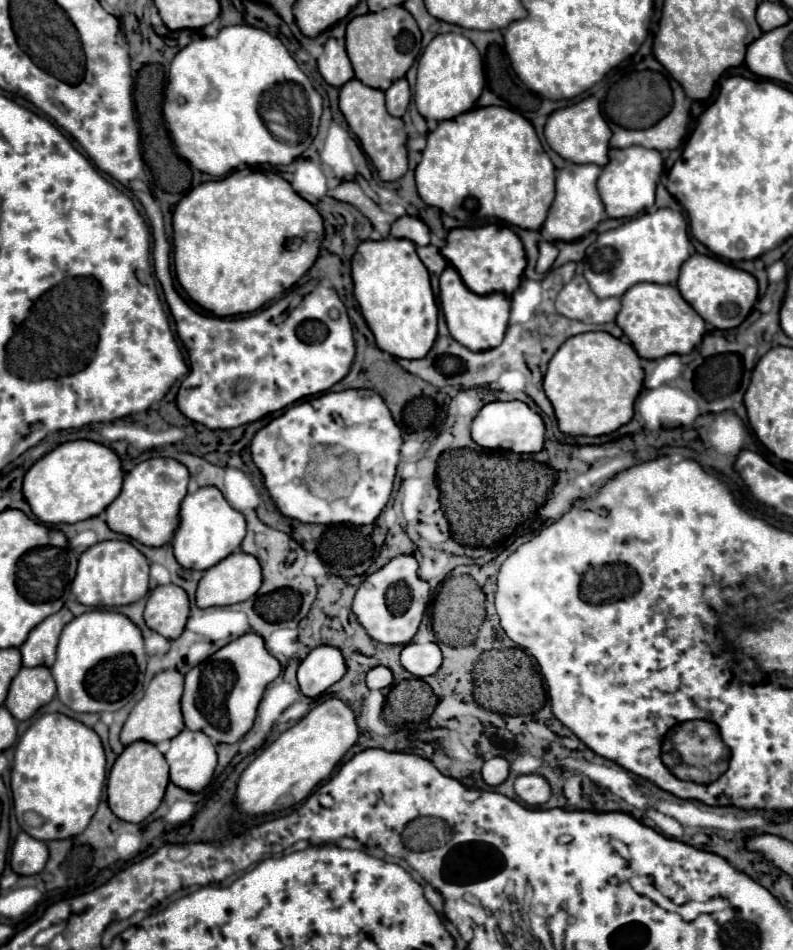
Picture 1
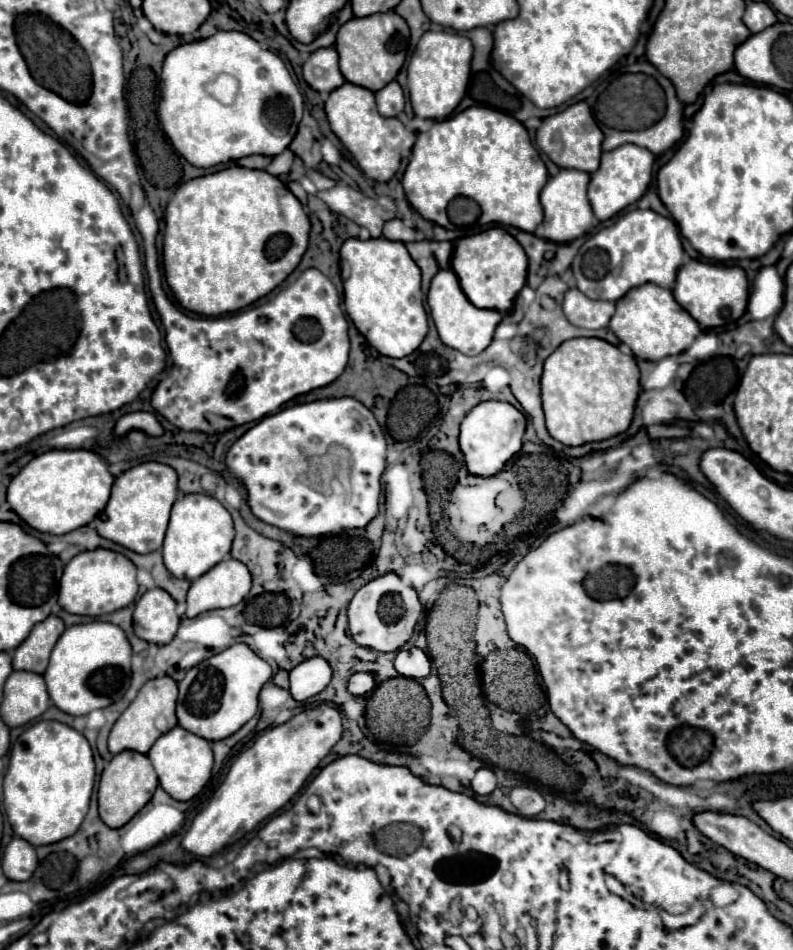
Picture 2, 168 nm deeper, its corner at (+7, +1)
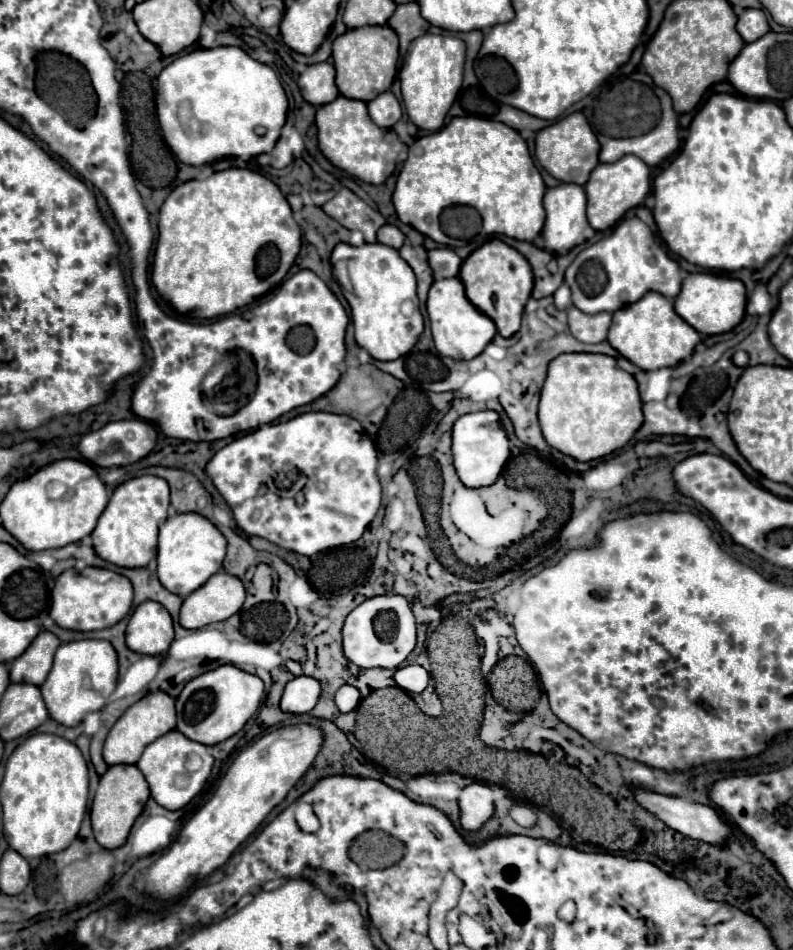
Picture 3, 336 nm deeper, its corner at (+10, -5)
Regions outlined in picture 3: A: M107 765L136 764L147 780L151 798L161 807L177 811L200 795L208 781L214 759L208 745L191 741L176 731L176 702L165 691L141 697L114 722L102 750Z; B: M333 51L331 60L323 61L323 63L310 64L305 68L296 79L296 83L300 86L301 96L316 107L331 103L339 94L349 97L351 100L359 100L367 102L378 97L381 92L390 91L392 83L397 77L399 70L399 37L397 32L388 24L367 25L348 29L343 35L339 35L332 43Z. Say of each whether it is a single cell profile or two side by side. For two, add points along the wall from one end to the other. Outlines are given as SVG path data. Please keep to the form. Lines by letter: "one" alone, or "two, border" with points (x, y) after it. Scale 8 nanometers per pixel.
A: two, border (175, 730), (165, 732), (155, 738), (142, 751), (136, 763)
B: two, border (331, 60), (335, 69), (335, 83), (340, 93)

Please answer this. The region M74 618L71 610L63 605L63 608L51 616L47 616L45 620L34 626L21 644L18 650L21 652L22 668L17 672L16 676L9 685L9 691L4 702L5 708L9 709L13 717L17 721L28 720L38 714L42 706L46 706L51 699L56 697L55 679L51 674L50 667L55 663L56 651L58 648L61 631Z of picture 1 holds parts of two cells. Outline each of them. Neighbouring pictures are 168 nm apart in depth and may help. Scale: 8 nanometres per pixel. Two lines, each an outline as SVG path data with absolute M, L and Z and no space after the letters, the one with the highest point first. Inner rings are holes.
M63 608L34 626L18 650L21 652L22 666L46 666L50 668L56 660L61 631L74 618L71 610Z
M22 666L9 685L4 705L17 721L23 721L32 718L34 714L38 714L37 710L46 706L54 697L56 697L56 685L50 668L46 668L46 666Z

